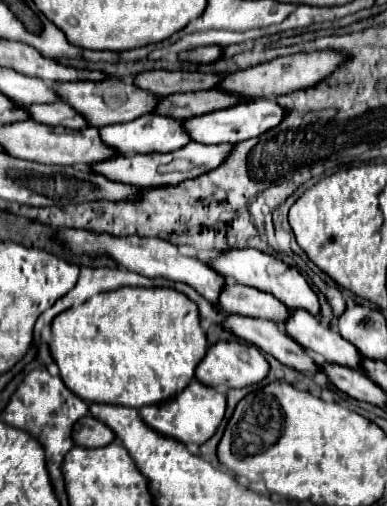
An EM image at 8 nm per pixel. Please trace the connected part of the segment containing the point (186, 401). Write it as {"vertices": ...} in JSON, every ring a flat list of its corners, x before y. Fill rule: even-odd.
{"vertices":[[191,381,179,395,173,399,159,403,159,405,147,405,139,409,139,415,145,425,149,425,153,431,173,437,185,445,203,445,219,427,225,415,225,395,219,393,217,389,211,389,199,381]]}

